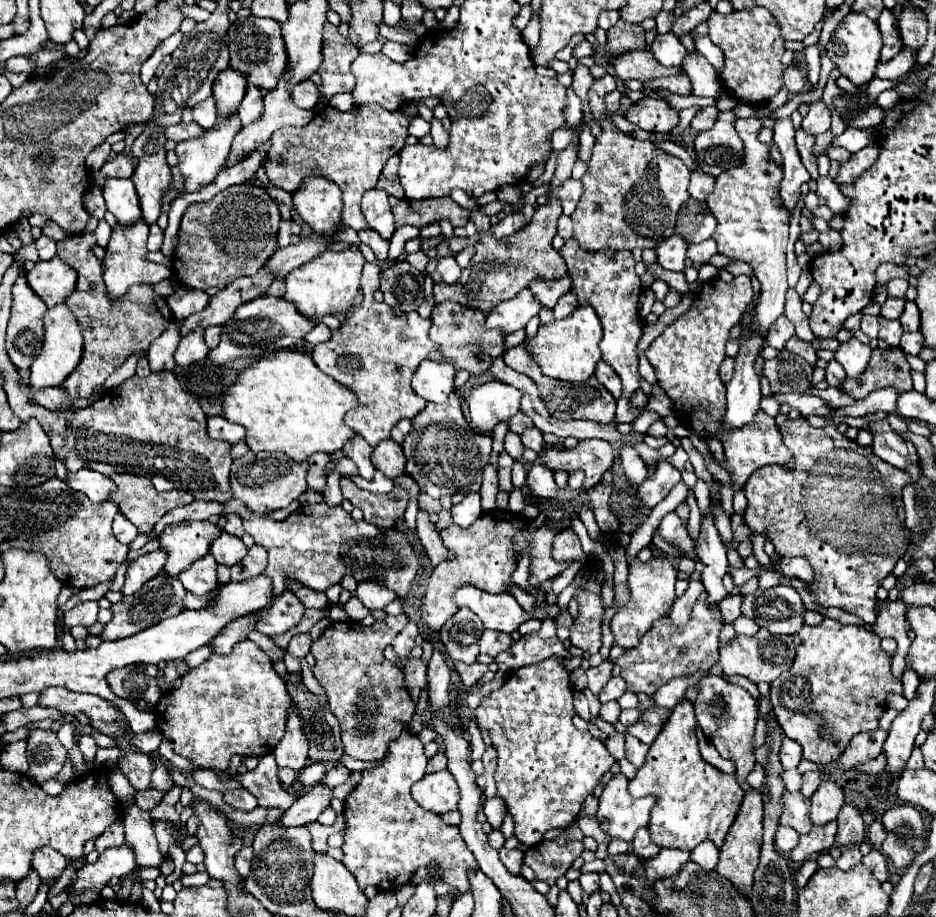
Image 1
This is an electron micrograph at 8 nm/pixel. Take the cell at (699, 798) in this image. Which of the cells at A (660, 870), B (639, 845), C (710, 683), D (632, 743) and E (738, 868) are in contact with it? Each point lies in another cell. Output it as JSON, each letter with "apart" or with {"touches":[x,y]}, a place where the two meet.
{"A":{"touches":[676,848]},"B":{"touches":[652,838]},"C":{"touches":[694,714]},"D":{"touches":[645,758]},"E":{"touches":[735,818]}}

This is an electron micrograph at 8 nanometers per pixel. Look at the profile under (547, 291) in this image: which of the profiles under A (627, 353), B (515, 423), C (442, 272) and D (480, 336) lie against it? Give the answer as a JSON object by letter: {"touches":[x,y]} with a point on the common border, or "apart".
{"A":{"touches":[570,282]},"B":"apart","C":"apart","D":"apart"}

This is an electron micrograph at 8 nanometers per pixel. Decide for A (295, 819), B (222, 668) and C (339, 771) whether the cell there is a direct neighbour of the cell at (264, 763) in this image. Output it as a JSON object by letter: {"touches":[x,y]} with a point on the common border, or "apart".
{"A":{"touches":[291,805]},"B":{"touches":[265,754]},"C":"apart"}

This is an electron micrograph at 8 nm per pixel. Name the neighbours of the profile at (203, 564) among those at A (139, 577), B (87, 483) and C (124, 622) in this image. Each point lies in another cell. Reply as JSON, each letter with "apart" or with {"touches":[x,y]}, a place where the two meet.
{"A":"apart","B":"apart","C":{"touches":[181,584]}}

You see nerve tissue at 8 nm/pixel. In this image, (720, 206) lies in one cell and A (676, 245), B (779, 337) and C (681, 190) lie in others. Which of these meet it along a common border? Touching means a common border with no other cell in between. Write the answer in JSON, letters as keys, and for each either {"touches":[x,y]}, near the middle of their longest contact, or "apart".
{"A":"apart","B":{"touches":[768,335]},"C":"apart"}

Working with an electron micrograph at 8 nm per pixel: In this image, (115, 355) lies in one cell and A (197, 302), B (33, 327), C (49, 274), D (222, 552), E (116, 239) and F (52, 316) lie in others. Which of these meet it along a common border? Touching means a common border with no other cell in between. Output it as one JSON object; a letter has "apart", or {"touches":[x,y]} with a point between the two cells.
{"A":{"touches":[169,308]},"B":"apart","C":{"touches":[74,270]},"D":"apart","E":{"touches":[125,294]},"F":{"touches":[82,342]}}

